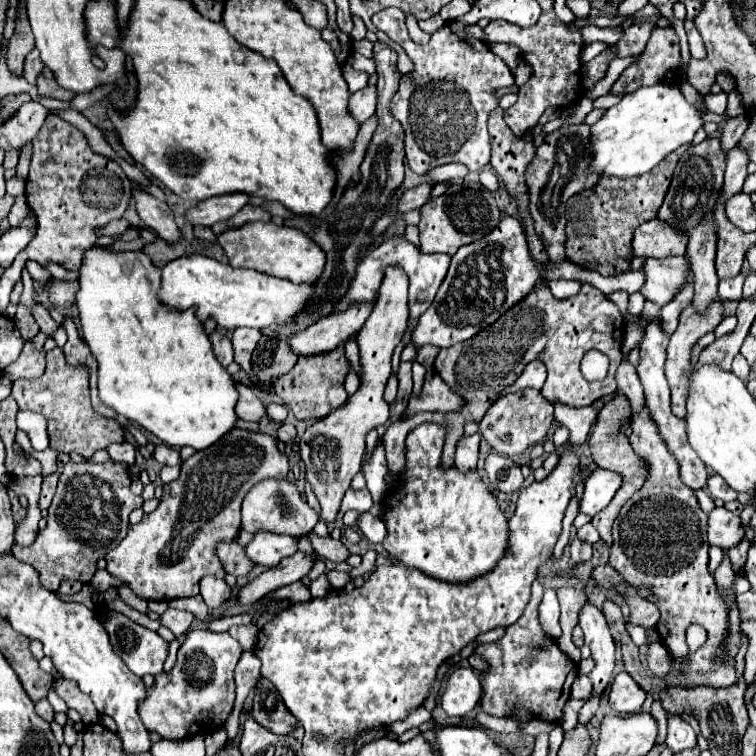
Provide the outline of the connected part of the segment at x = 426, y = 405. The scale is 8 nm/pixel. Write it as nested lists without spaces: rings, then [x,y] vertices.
[[[427,370],[421,392],[409,398],[409,404],[405,408],[405,416],[411,418],[411,416],[415,416],[421,410],[453,412],[457,408],[461,408],[459,396],[449,390],[449,386],[437,376],[437,372]]]

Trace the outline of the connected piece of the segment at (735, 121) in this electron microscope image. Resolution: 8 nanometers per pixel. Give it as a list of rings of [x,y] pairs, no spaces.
[[[739,114],[739,116],[731,118],[731,120],[727,120],[723,124],[723,130],[721,130],[721,144],[723,144],[723,148],[731,150],[741,140],[741,136],[743,136],[747,126],[749,126],[747,114]]]

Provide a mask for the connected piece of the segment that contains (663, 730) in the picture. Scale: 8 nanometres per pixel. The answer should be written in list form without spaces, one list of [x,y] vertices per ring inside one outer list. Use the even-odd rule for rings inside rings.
[[[653,700],[653,704],[651,704],[651,714],[659,720],[657,744],[663,744],[663,742],[665,742],[665,736],[667,736],[667,718],[669,718],[669,712],[661,706],[661,702],[659,702],[659,700]]]

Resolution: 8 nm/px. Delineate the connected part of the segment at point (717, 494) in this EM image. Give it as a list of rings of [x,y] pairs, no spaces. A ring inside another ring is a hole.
[[[719,474],[709,476],[707,480],[707,490],[711,494],[711,498],[719,498],[723,502],[731,502],[737,498],[737,492],[733,488],[729,488],[729,484],[725,484],[725,480]]]

